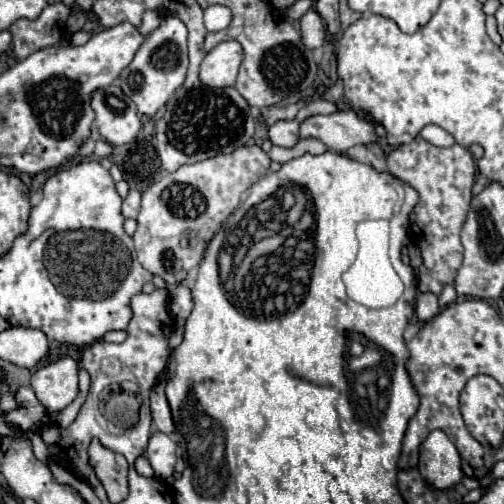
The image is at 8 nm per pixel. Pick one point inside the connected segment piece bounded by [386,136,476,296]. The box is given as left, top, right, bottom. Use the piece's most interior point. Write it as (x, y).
(442, 177)

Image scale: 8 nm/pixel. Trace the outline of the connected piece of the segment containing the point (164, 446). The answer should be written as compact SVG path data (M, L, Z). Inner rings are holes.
M152 432L146 446L146 458L154 468L154 476L160 480L168 480L174 474L176 444L170 440L170 436L162 432Z

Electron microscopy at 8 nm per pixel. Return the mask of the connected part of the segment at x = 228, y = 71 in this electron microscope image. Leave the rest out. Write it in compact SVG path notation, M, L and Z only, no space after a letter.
M236 40L220 42L206 54L200 66L200 80L210 88L234 86L242 62L242 46Z

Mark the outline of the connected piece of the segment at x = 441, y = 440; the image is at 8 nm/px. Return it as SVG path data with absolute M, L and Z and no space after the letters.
M432 430L420 444L418 470L434 488L452 488L460 484L460 454L442 430Z

